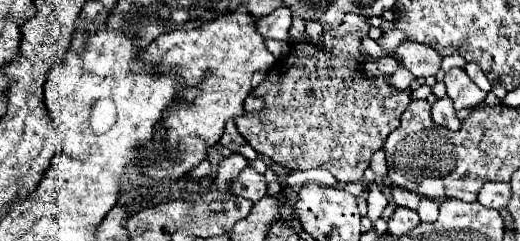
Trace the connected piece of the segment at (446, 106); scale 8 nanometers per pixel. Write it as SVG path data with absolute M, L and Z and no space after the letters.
M442 97L432 105L432 121L450 129L450 131L458 131L460 129L460 119L456 117L456 111L452 107L450 97Z

